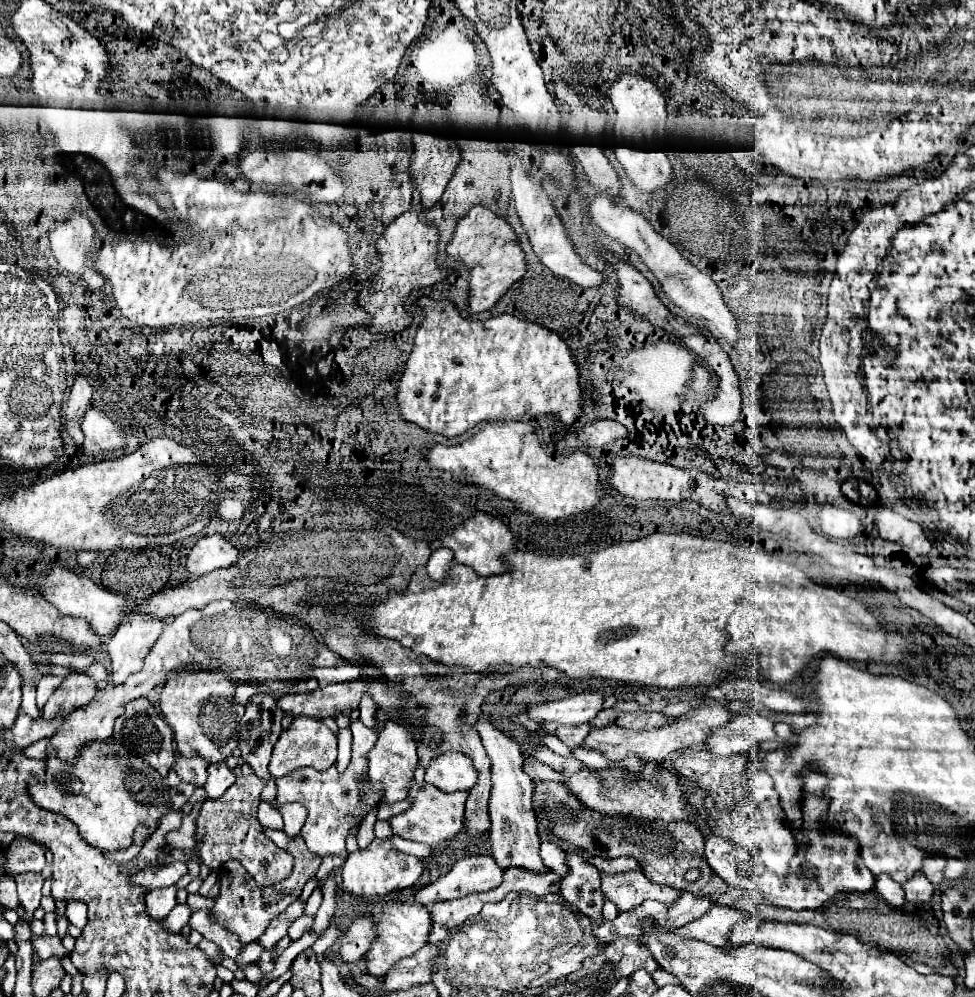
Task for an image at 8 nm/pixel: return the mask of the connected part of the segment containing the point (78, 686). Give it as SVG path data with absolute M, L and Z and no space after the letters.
M71 671L61 679L61 685L51 693L49 701L43 707L43 717L53 719L59 709L71 713L77 707L83 707L95 697L97 685L91 675L81 671Z

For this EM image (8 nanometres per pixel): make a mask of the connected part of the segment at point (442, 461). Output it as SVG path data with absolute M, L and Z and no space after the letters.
M509 421L501 425L487 425L471 439L459 445L435 443L421 451L425 463L433 469L447 471L459 477L461 483L489 489L503 499L511 499L521 511L533 513L545 521L563 519L589 511L597 505L599 473L595 461L583 453L547 453L537 439L531 423Z

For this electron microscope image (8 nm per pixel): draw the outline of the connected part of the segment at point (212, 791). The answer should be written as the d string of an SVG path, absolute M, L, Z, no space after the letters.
M211 763L207 767L207 783L205 783L207 797L219 799L233 783L235 783L235 773L233 769L227 767L227 763Z

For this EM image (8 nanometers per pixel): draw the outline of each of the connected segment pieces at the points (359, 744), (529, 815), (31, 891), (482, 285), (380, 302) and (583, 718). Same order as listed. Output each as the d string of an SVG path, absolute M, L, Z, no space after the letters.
M353 721L353 757L345 773L337 773L335 767L327 771L315 771L312 767L302 767L289 773L287 777L277 779L277 799L275 807L289 803L289 801L299 801L307 807L307 821L301 829L301 835L305 837L307 847L317 853L319 857L325 855L339 855L347 859L347 849L345 849L345 837L347 831L353 825L359 825L361 817L379 803L379 787L365 787L365 799L359 797L359 787L357 787L357 777L361 773L367 773L367 757L365 753L373 747L377 741L377 733L369 727L365 727L361 721Z
M481 715L475 723L475 729L481 735L481 741L491 759L491 799L489 799L489 839L491 851L499 867L525 867L531 871L547 871L539 857L539 837L537 837L537 821L533 813L533 789L535 783L523 771L523 755L509 737L497 731L485 715Z
M25 873L15 877L17 883L17 893L23 909L27 911L29 917L33 917L33 911L39 907L41 901L41 887L43 887L43 875L41 873Z
M475 205L465 217L459 219L453 241L447 245L447 253L451 257L459 257L471 269L469 313L491 309L507 293L507 289L527 271L525 255L513 227L507 223L505 217L495 215L485 205Z
M413 209L399 215L377 239L377 251L381 253L383 267L377 273L377 277L373 277L357 297L359 305L369 315L373 315L371 323L373 333L379 331L389 333L409 327L413 315L405 311L405 299L409 299L411 293L417 293L427 285L435 285L437 281L443 281L447 279L447 275L453 273L453 269L437 265L437 243L439 243L439 229L433 223L421 221Z
M583 691L575 697L531 707L529 717L537 723L581 725L581 723L589 723L603 709L603 701L605 701L605 693Z

